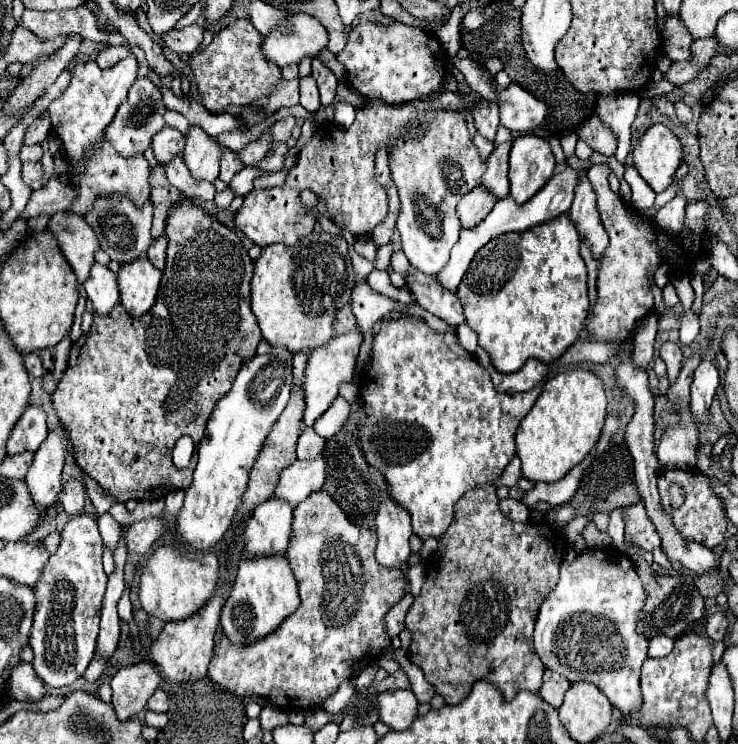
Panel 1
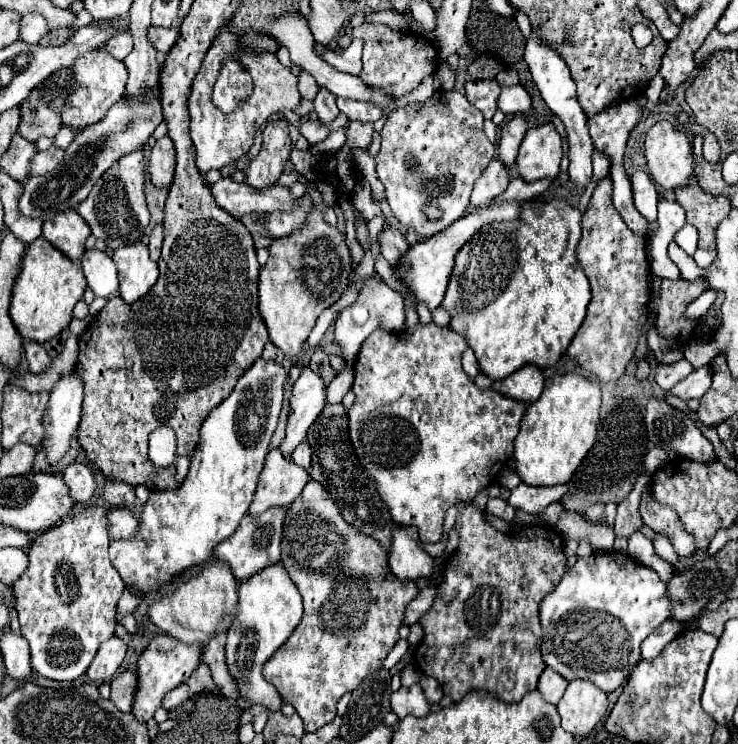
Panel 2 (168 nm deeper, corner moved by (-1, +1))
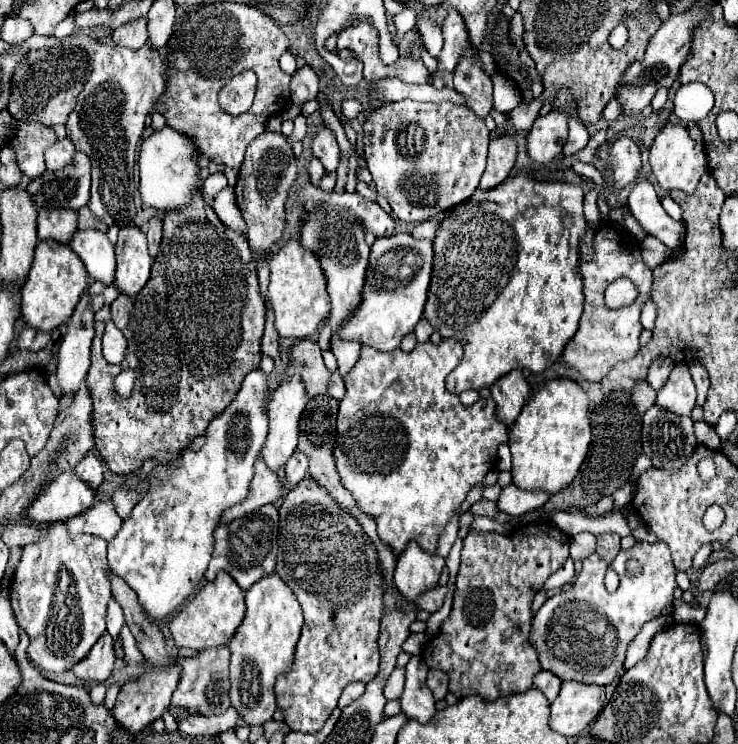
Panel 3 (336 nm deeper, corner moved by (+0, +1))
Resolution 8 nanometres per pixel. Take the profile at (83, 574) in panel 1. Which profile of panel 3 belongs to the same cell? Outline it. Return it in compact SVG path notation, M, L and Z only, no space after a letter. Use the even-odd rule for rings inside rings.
M62 522L52 524L50 532L44 538L24 546L22 560L10 584L10 600L18 626L30 638L28 656L34 662L34 666L42 672L54 672L54 674L64 674L72 670L80 660L88 656L96 640L106 632L108 602L112 600L112 584L106 560L106 540L88 534L70 536L68 528Z

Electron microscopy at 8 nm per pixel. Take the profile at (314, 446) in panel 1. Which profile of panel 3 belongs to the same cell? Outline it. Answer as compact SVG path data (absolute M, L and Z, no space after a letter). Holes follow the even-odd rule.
M294 452L286 462L286 478L290 486L296 486L308 472L308 458L304 452Z

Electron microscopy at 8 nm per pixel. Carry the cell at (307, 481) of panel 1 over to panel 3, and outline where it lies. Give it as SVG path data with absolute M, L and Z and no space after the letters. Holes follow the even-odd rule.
M258 458L248 498L242 504L236 504L236 508L230 508L228 512L224 512L222 522L232 522L250 512L260 510L266 504L276 504L278 498L282 498L282 492L286 486L288 486L286 480L280 480L280 476L274 470L270 470L262 458Z

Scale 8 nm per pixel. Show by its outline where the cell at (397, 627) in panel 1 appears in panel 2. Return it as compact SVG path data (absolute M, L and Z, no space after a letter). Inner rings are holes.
M429 586L429 588L421 590L417 594L417 598L409 604L407 612L405 612L405 624L415 624L433 606L435 594L437 594L437 588L435 586Z

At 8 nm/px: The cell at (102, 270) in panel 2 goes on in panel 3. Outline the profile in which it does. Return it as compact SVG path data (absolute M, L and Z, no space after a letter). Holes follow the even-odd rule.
M78 230L68 246L80 256L92 280L98 280L104 286L112 286L116 260L114 246L108 242L106 234L98 230Z

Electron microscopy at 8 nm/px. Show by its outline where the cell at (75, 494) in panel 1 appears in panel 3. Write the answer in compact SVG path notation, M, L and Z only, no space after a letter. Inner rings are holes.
M86 454L78 466L74 468L74 474L84 480L92 490L96 490L102 482L102 472L104 472L104 464L96 454Z

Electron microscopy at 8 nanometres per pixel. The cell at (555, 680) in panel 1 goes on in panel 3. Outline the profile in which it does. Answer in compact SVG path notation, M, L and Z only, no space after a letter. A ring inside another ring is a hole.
M542 670L542 672L534 678L534 688L538 688L550 702L556 700L556 696L558 696L558 692L560 692L560 684L562 684L562 680L558 680L552 672L546 672L546 670Z

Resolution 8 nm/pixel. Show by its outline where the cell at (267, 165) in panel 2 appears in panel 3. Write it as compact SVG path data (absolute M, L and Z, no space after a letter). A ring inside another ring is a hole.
M266 130L248 144L234 192L236 192L236 202L242 212L242 218L248 224L246 238L250 242L250 248L256 260L266 258L272 244L282 236L284 222L286 222L284 204L294 180L296 180L296 160L282 132Z

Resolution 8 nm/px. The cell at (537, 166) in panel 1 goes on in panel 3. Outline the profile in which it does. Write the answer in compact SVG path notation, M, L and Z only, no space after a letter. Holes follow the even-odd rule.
M560 112L538 116L526 136L528 158L536 164L550 164L564 148L568 138L568 122Z

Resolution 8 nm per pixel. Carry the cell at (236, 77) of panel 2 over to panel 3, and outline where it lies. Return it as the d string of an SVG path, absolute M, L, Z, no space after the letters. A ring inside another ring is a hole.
M244 70L242 74L234 76L228 84L222 86L218 94L218 104L230 116L244 114L252 106L254 90L256 90L256 74L252 70Z

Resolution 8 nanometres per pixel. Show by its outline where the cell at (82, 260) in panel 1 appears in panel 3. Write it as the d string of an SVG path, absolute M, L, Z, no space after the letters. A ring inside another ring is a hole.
M46 210L38 212L38 238L56 240L68 244L78 230L78 212L76 210Z

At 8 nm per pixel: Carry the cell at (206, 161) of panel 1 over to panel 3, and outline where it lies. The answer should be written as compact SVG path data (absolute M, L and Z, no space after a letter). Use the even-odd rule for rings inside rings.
M216 2L216 4L204 4L200 6L182 26L180 30L180 38L178 42L172 46L172 52L166 56L166 92L164 92L164 100L162 104L166 106L166 120L168 126L176 128L178 132L186 134L188 138L194 140L196 148L202 152L202 156L206 156L210 162L216 164L226 164L230 168L240 168L242 160L244 160L244 152L246 146L260 134L266 130L266 122L270 116L276 116L278 112L282 112L282 108L286 110L286 100L290 100L290 74L284 74L278 66L278 58L282 52L286 52L290 48L288 38L284 36L284 32L280 28L276 28L276 24L262 14L260 10L246 6L246 4L236 4L236 2ZM240 70L254 70L258 76L258 88L256 88L256 98L252 108L244 114L230 116L224 114L218 106L218 92L220 88L232 78L232 72L240 72Z

